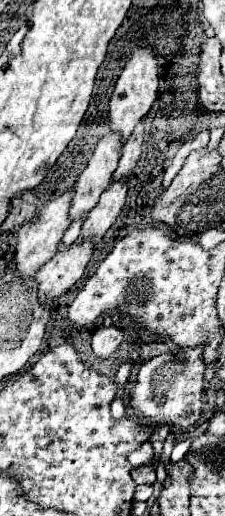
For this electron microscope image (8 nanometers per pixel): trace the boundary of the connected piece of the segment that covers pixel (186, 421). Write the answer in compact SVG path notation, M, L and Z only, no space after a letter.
M202 345L194 349L180 349L178 353L156 355L138 369L136 385L128 395L128 407L154 425L168 425L174 427L176 433L184 433L196 425L202 415L206 381L204 369L206 363L202 361Z

